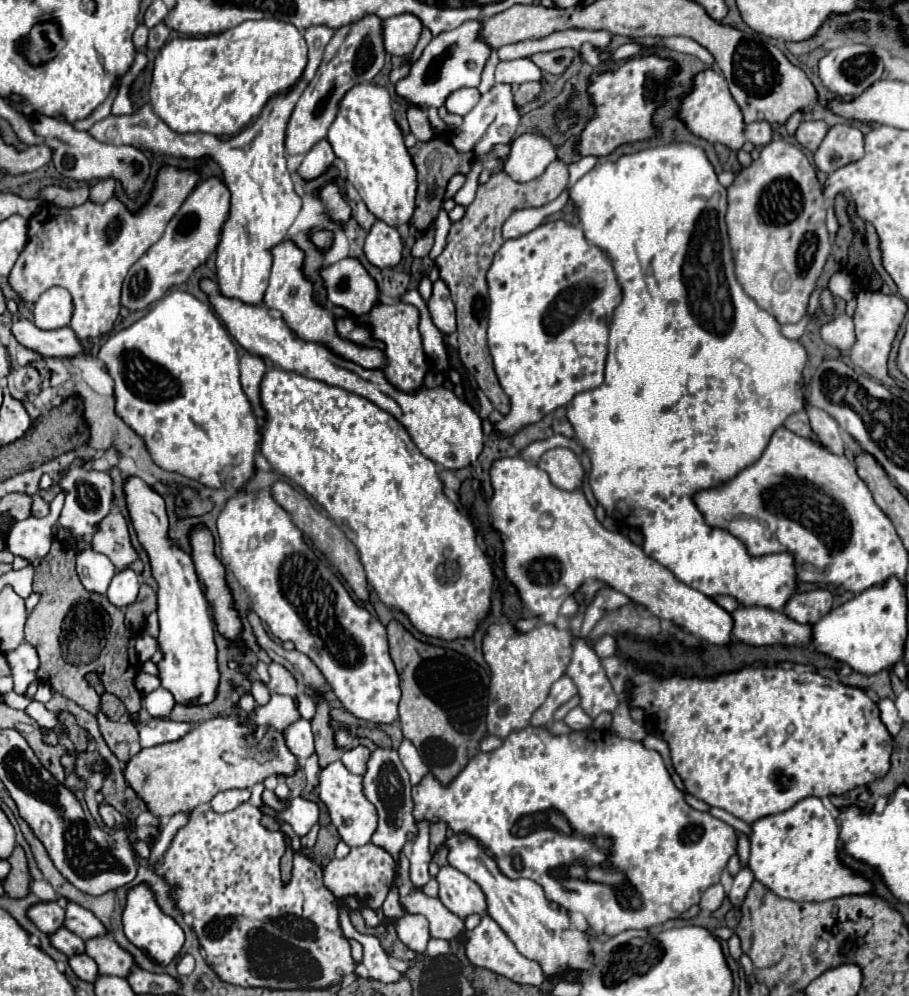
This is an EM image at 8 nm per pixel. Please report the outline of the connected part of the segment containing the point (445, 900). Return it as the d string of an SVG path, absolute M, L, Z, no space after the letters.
M447 865L439 869L439 875L435 877L439 881L439 899L441 903L459 915L461 919L477 913L487 913L487 901L481 887L471 881L465 873L457 871L455 867Z

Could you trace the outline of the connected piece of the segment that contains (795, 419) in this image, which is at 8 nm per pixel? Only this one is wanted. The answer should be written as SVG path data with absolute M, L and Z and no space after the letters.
M799 411L799 413L793 413L791 417L787 417L785 427L787 427L789 431L793 431L793 433L797 433L797 435L805 437L805 439L811 439L811 441L819 443L817 435L815 435L815 433L813 433L813 429L809 427L809 417L807 417L807 413L805 413L805 411Z

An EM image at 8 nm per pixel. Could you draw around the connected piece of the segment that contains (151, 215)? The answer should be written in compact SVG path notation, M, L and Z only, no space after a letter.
M173 165L161 167L153 181L151 197L139 211L129 211L119 197L111 197L105 203L85 201L83 205L77 205L71 209L59 207L55 203L41 205L41 209L33 213L29 219L27 245L15 263L15 277L9 277L9 285L17 291L23 303L35 303L41 297L41 293L47 291L49 287L63 287L73 297L75 311L69 327L75 331L75 335L79 339L87 339L87 337L99 337L109 333L121 311L121 285L127 271L155 241L161 239L167 223L179 211L181 203L189 197L189 193L195 189L197 181L199 181L197 167L193 169L179 169Z

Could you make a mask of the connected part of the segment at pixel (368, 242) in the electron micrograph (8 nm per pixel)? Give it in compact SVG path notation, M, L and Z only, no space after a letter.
M375 221L365 239L367 261L379 269L387 269L395 267L401 261L401 253L403 241L399 231L383 221Z

